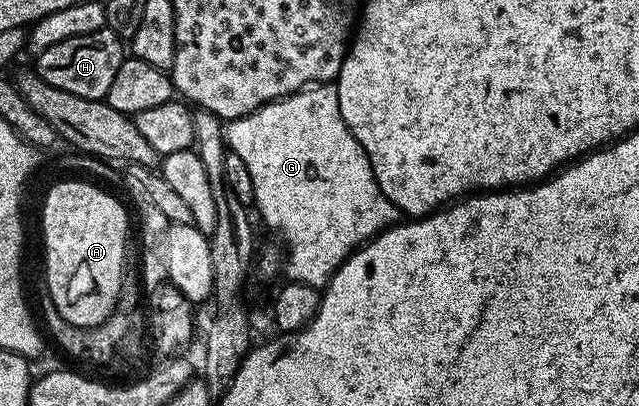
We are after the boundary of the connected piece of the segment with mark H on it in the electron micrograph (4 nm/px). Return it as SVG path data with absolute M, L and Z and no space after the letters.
M105 26L96 33L84 33L84 37L68 37L68 41L52 45L52 49L44 49L44 53L36 57L36 70L44 81L48 81L48 85L56 85L56 89L64 89L64 93L76 93L76 97L85 99L105 100L123 58L123 40L112 33L110 27Z

